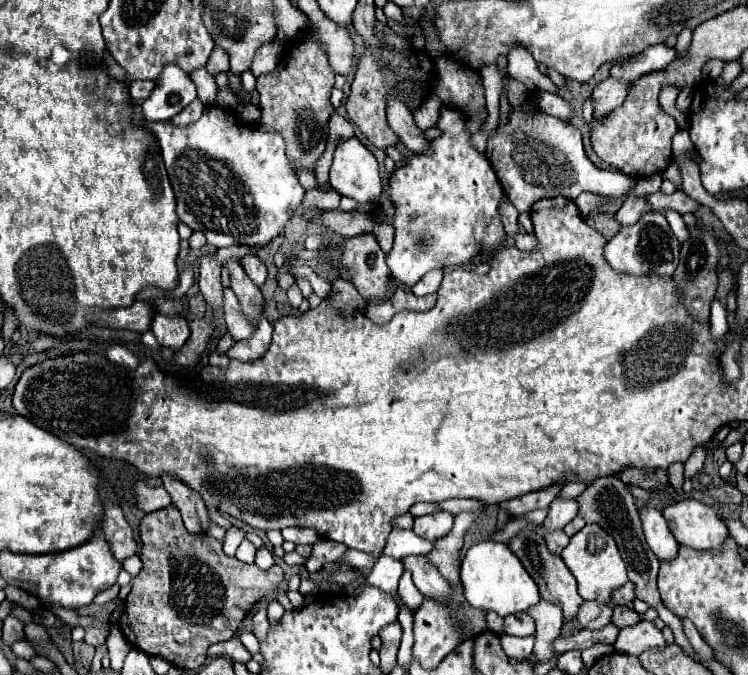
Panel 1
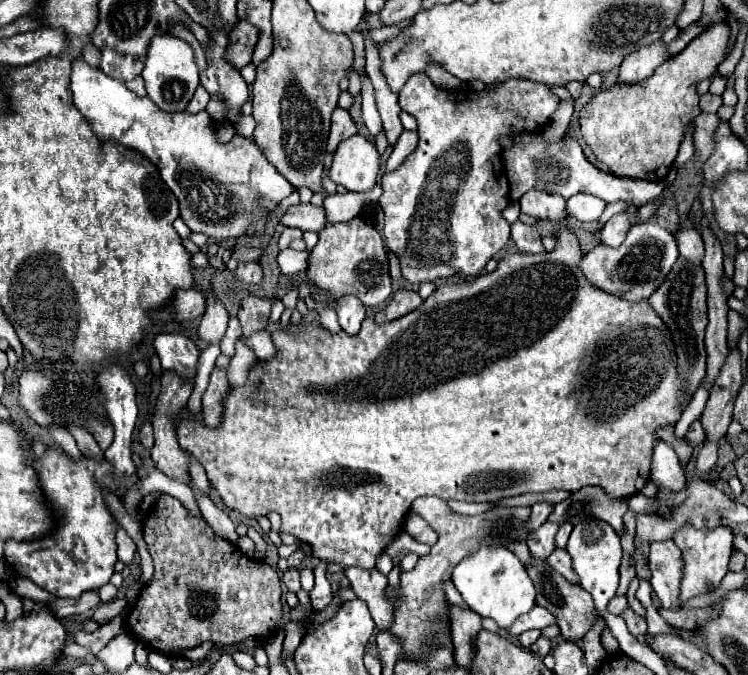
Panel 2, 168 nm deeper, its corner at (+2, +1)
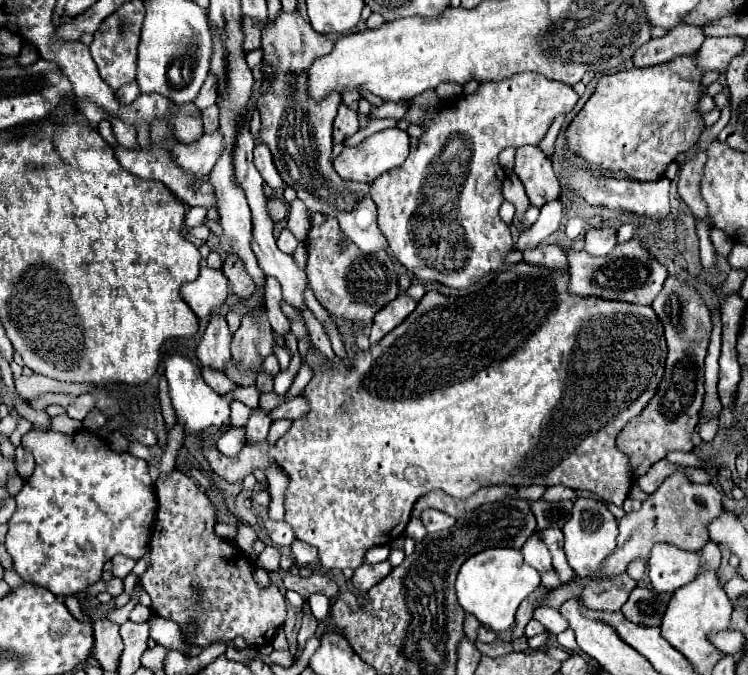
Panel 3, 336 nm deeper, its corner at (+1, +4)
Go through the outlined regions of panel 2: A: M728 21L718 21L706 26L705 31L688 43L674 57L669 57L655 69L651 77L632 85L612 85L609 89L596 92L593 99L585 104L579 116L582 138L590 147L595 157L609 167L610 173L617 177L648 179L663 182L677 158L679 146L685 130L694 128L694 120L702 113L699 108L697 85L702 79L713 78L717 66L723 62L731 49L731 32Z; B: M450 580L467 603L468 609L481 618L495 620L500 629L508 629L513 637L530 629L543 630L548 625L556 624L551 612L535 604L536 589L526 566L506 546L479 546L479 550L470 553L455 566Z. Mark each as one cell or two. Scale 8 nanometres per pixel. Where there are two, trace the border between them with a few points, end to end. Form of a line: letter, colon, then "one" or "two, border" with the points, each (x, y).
A: one
B: two, border (535, 606), (520, 615), (509, 628)

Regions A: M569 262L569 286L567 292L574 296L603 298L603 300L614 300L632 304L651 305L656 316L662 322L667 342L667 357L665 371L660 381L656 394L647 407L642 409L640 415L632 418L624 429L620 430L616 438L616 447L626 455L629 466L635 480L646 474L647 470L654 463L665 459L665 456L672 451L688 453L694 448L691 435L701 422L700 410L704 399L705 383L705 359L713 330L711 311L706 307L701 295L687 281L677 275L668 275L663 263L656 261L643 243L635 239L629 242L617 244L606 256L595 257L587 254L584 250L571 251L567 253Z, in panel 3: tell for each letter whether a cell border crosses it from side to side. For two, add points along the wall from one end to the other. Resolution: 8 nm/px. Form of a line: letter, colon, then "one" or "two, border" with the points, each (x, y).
A: two, border (669, 275), (663, 281), (661, 289), (651, 304)

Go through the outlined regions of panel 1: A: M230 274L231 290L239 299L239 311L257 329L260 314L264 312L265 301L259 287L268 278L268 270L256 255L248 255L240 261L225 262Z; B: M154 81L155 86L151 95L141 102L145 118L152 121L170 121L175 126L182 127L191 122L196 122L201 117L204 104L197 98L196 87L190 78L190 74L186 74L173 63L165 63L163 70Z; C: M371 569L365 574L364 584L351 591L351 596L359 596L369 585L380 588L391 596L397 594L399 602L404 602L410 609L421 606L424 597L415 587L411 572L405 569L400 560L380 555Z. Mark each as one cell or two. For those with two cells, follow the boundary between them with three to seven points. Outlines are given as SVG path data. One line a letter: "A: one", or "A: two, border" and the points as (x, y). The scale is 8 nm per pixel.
A: two, border (240, 261), (240, 266), (245, 273), (259, 286)
B: two, border (196, 98), (182, 109), (169, 120)
C: two, border (405, 569), (397, 580), (397, 593), (403, 601)

